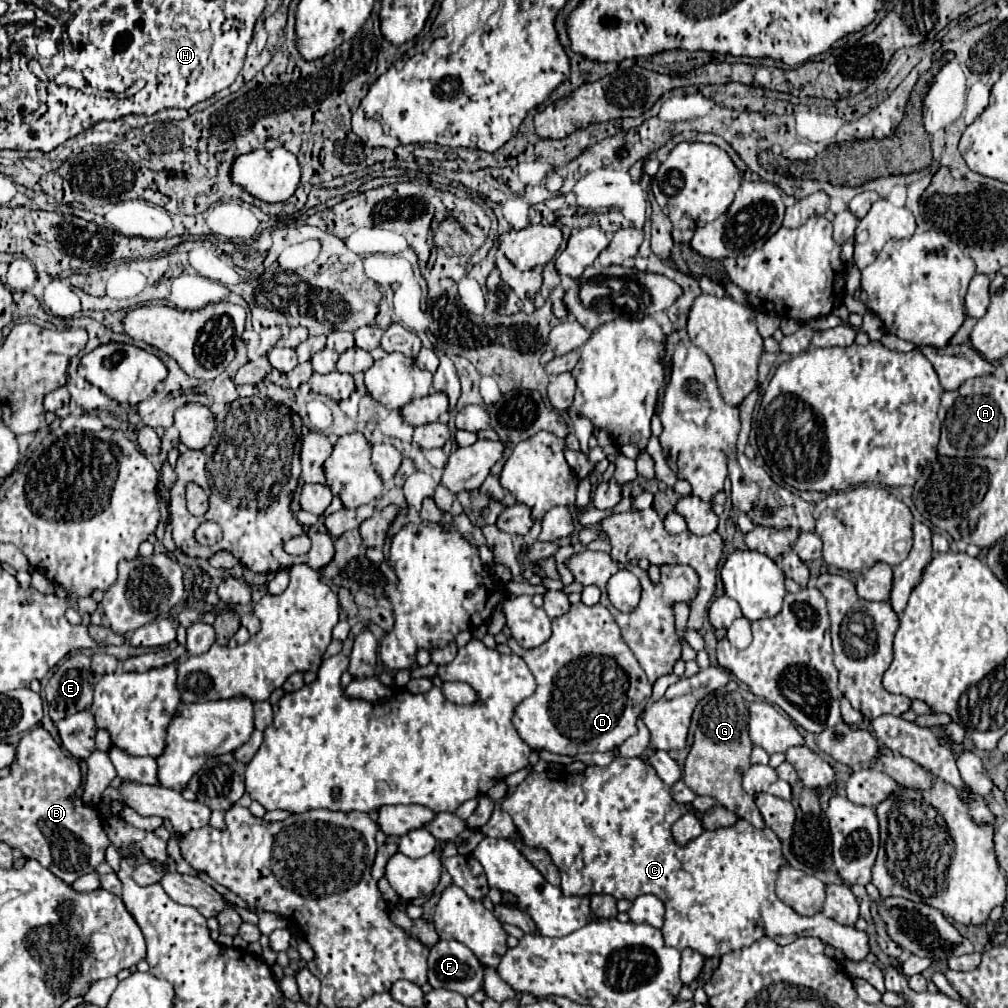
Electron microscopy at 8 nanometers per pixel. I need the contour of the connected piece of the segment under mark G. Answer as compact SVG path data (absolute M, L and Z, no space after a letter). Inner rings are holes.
M713 692L707 696L709 702L703 706L699 726L695 732L693 746L689 750L689 756L685 760L683 770L683 782L697 794L697 796L711 796L719 806L725 806L727 810L735 812L739 818L745 818L753 822L753 826L764 828L764 821L753 802L753 796L749 796L741 788L741 778L749 770L751 762L751 748L753 742L749 738L749 710L739 692Z

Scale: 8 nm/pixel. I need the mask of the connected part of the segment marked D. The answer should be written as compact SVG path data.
M571 604L569 612L551 620L551 630L551 638L531 650L519 646L513 638L507 638L507 646L525 660L537 680L537 690L515 708L513 726L517 734L529 744L531 750L547 748L553 754L565 756L617 750L627 738L637 734L637 716L649 702L651 682L641 670L637 658L633 658L633 652L625 644L617 622L603 604Z

